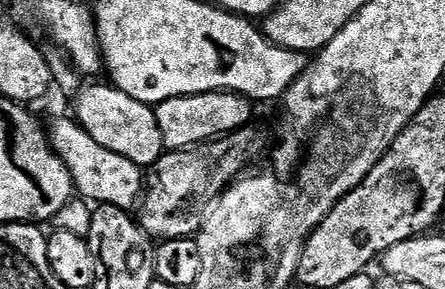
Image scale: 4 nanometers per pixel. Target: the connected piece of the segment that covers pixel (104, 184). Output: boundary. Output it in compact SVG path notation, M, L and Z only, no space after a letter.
M72 117L54 120L50 126L50 138L53 149L70 173L73 188L85 200L125 209L137 206L146 187L146 175L141 167L134 165L134 161L118 157L118 153L110 153L110 149L102 149L102 145L98 145L98 141L94 141L94 137L90 137L90 133L86 133L86 129L82 129Z

